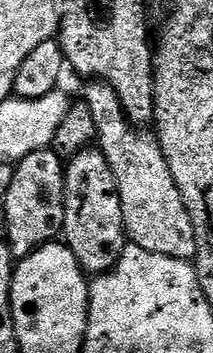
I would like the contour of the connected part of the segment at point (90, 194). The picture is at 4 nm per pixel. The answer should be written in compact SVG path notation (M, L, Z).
M98 149L79 151L73 159L67 160L64 169L64 229L63 242L80 262L80 268L89 276L95 277L111 271L122 257L126 246L124 222L122 221L122 201L118 197L118 185L110 169L110 161Z

